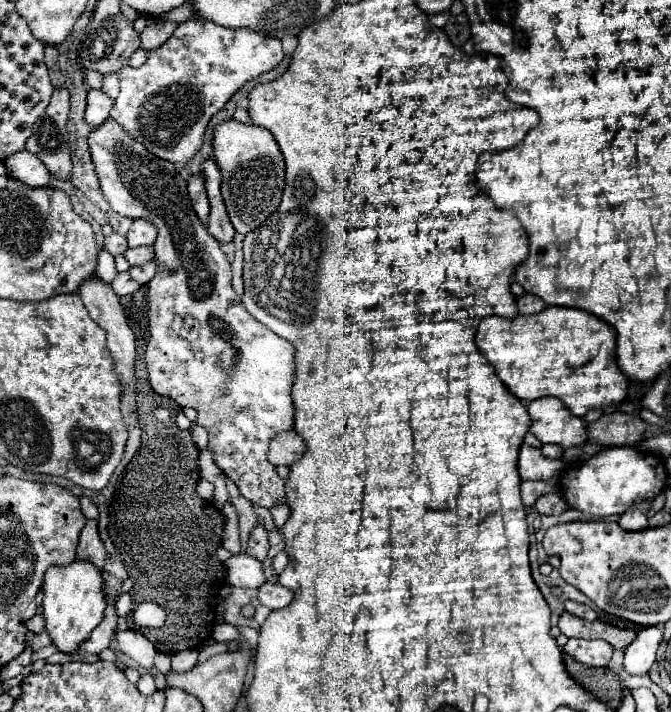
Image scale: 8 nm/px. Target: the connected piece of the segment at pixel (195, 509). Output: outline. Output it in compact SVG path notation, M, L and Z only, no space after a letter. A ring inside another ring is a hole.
M138 376L138 414L142 428L142 444L136 456L128 462L128 466L116 468L108 486L104 490L82 490L80 486L72 486L70 492L74 496L88 496L96 508L100 510L98 530L106 548L106 564L104 570L114 574L120 582L130 576L134 586L130 590L132 600L154 602L164 608L166 624L162 628L136 628L142 632L158 652L170 654L186 648L198 648L212 636L214 616L216 616L216 598L220 588L226 584L226 568L218 560L216 550L222 546L224 534L224 514L208 500L202 500L196 494L196 484L200 480L198 474L198 448L192 442L190 432L180 430L176 426L176 416L182 410L174 400L166 396L158 396L152 392L146 378Z

